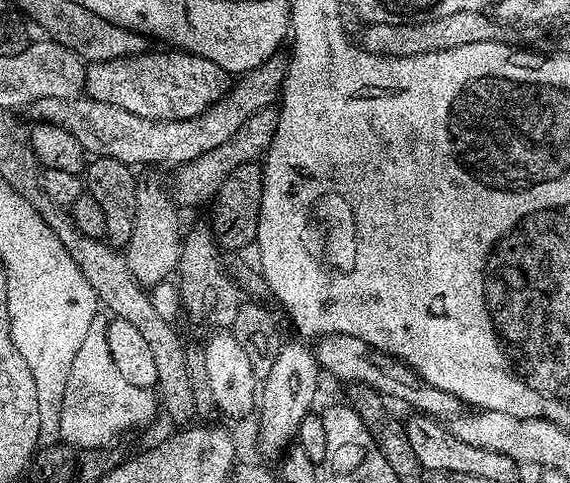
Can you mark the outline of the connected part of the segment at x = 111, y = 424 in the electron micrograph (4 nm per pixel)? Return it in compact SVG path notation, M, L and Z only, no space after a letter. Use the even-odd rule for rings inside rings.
M96 314L77 349L77 358L73 358L73 366L69 366L65 398L61 398L59 438L73 448L106 448L114 436L149 423L155 416L155 408L157 412L156 393L151 388L133 386L133 382L125 379L116 357L115 360L111 357L106 319L106 315Z

